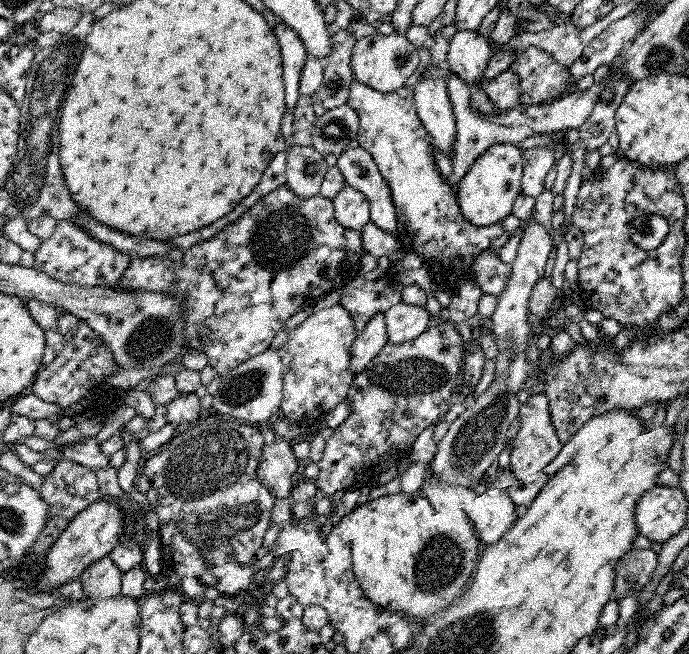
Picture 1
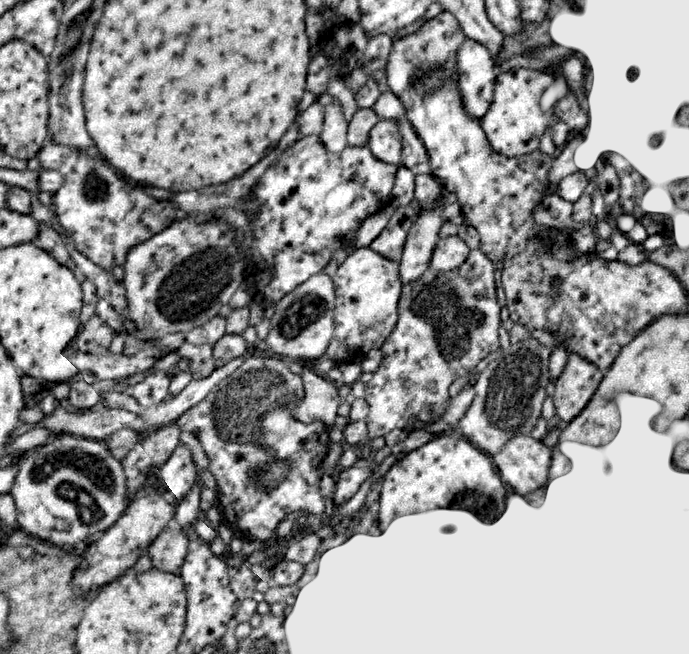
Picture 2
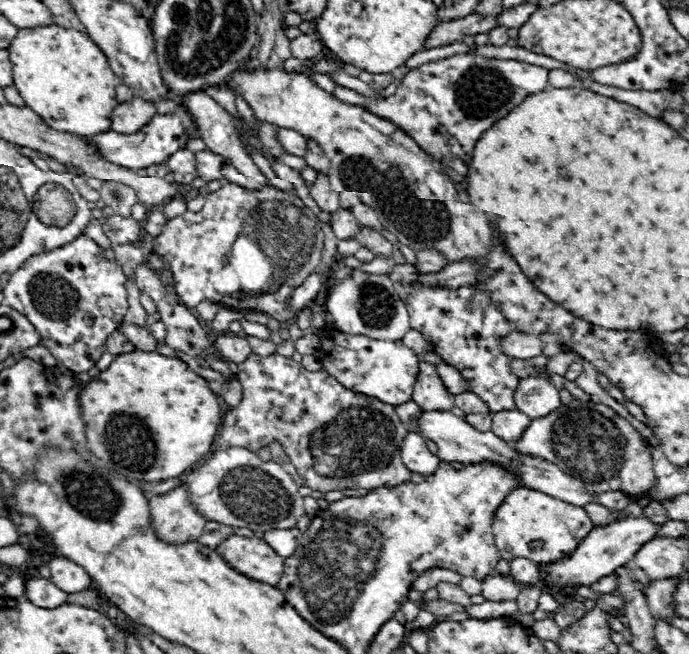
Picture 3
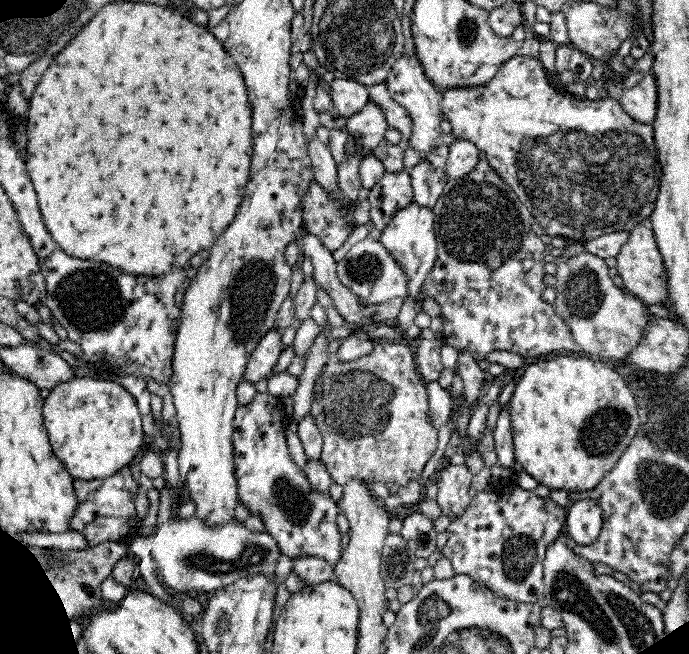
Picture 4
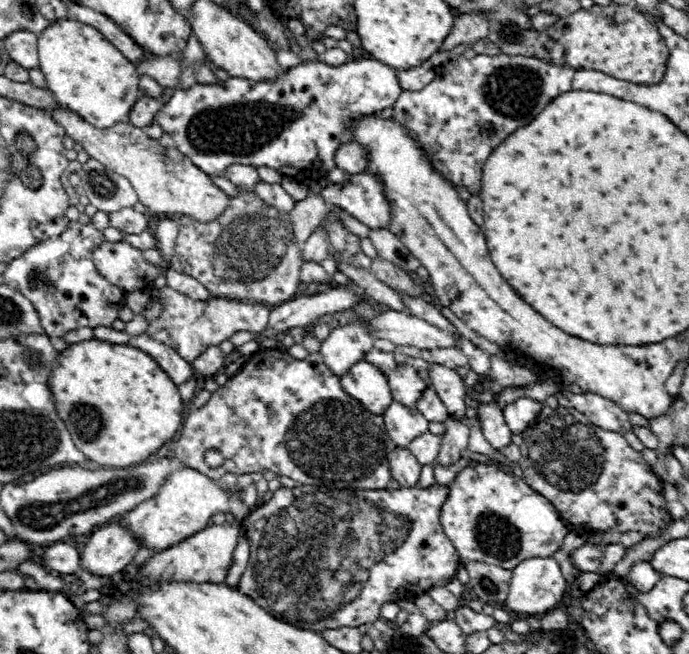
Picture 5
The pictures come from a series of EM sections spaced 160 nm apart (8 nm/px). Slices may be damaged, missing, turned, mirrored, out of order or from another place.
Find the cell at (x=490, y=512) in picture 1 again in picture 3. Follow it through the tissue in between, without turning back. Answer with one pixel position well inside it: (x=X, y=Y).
(x=174, y=520)

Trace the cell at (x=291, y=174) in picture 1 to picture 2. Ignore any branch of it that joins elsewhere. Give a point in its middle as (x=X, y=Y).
(x=334, y=136)

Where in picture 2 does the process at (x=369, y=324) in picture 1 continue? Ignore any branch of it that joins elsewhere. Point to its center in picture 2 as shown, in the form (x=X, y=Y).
(x=418, y=249)

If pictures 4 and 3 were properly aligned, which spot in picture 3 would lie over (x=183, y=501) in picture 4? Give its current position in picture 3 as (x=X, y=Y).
(x=250, y=41)

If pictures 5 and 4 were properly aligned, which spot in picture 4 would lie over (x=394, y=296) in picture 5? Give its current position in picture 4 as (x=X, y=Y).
(x=328, y=260)

